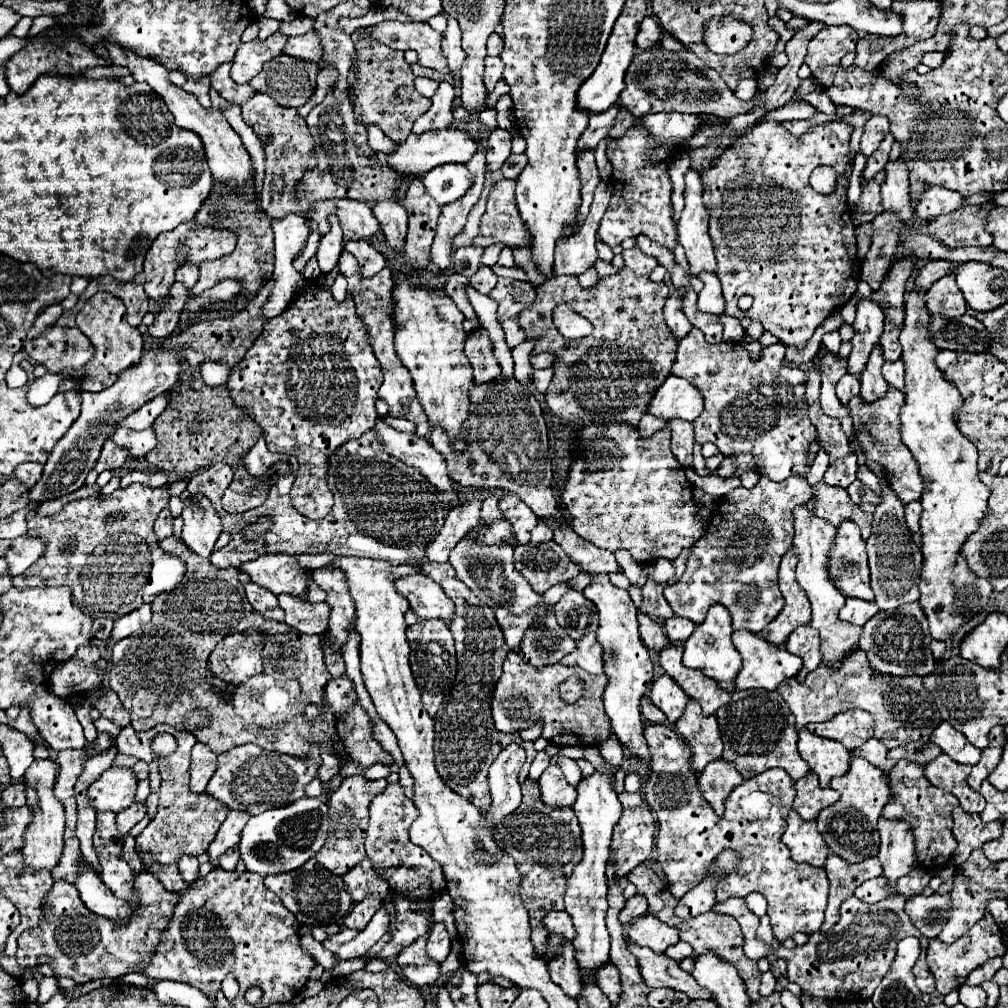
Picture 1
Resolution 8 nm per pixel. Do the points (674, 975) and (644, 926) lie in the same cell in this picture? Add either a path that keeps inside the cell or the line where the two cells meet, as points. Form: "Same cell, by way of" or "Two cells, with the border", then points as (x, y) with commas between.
Two cells, with the border (627, 937), (630, 938), (630, 940), (636, 941), (637, 945), (640, 945), (641, 947), (648, 947), (649, 949), (652, 949), (655, 953), (665, 953)

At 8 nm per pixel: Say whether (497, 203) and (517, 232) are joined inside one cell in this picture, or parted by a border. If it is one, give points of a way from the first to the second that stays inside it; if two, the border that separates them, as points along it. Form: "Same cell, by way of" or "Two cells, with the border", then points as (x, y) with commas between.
Same cell, by way of (515, 216)

